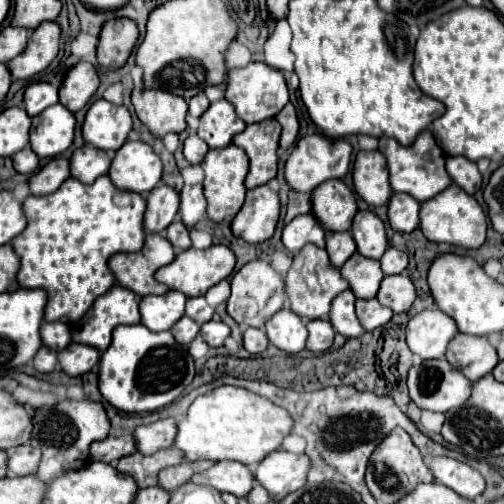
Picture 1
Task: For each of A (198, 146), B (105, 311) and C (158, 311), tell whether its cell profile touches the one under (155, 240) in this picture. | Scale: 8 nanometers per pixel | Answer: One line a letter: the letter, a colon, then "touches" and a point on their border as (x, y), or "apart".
A: apart
B: touches (129, 289)
C: touches (155, 294)

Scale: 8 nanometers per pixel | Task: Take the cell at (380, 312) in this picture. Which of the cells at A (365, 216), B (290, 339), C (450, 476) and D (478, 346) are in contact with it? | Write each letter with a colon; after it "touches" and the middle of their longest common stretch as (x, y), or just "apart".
A: apart
B: apart
C: apart
D: apart

